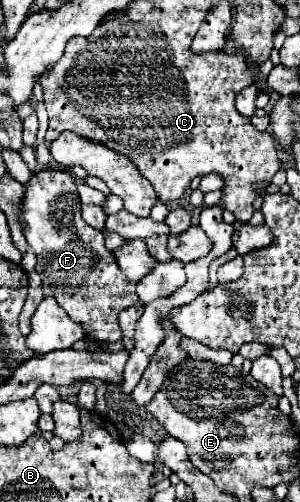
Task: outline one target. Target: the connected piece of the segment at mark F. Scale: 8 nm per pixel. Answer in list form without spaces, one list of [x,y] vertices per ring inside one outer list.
[[[50,167],[36,171],[32,181],[28,181],[28,185],[24,189],[24,199],[22,199],[22,207],[20,207],[22,233],[28,241],[28,245],[36,253],[36,259],[38,259],[36,273],[42,277],[44,293],[54,297],[58,301],[58,305],[76,323],[80,323],[84,327],[86,337],[96,339],[96,341],[104,341],[104,343],[120,341],[122,333],[120,333],[120,325],[118,325],[118,313],[138,301],[138,297],[134,293],[136,283],[132,283],[124,277],[124,273],[116,265],[116,257],[104,245],[104,233],[90,227],[82,219],[80,209],[82,209],[82,203],[78,197],[76,181],[68,171],[50,169]]]

